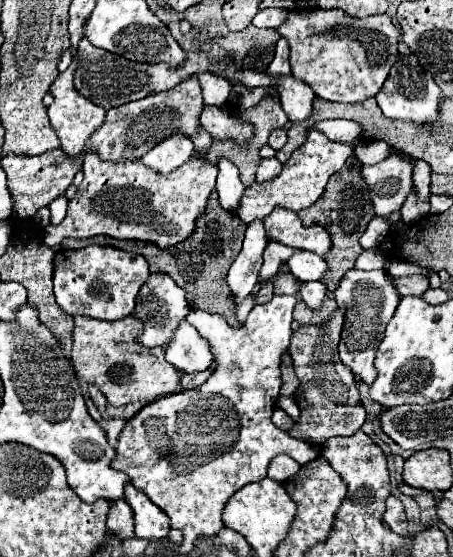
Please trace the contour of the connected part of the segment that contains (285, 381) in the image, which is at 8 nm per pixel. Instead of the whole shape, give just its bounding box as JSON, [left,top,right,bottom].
[280,353,298,395]

